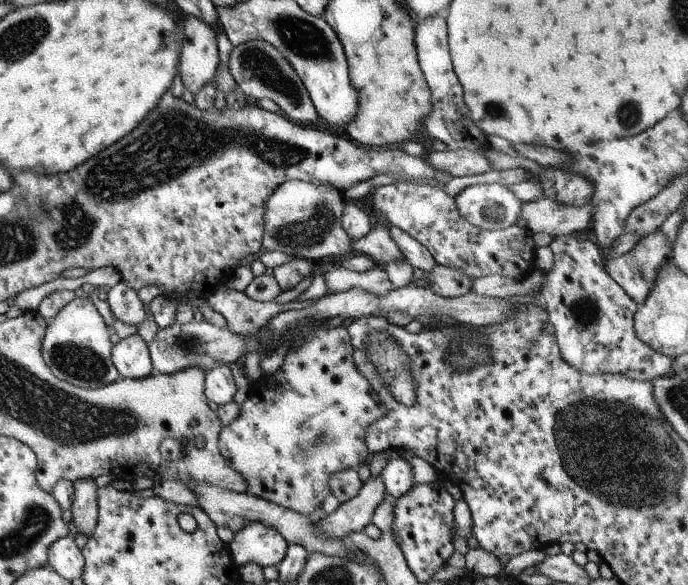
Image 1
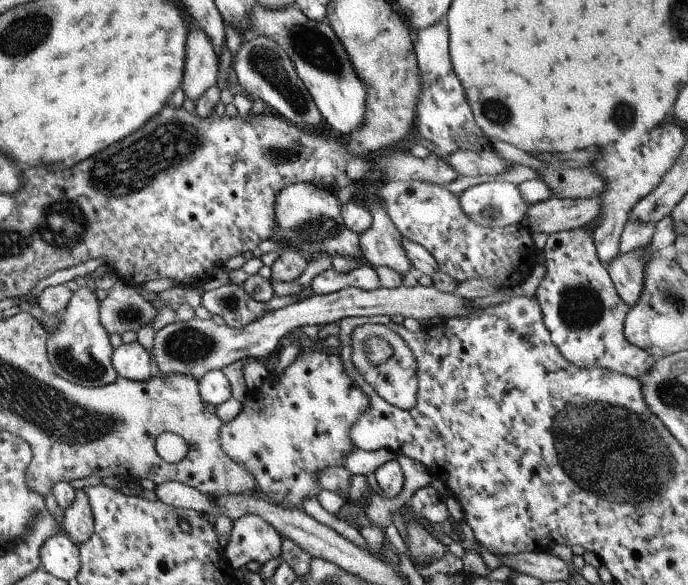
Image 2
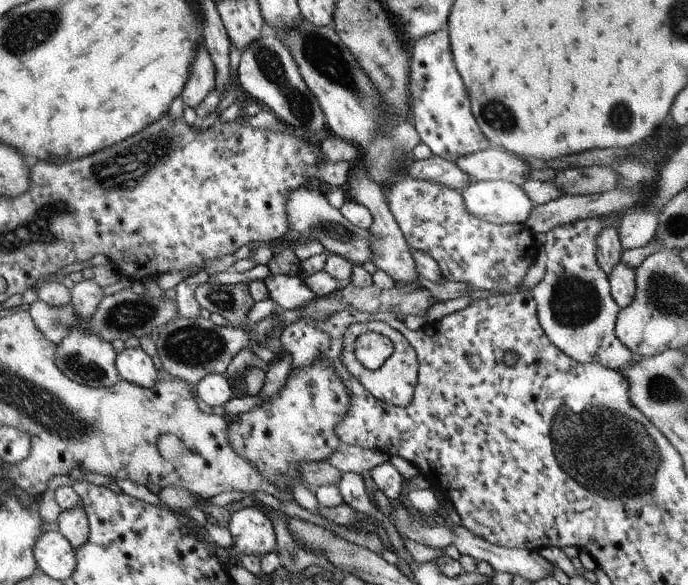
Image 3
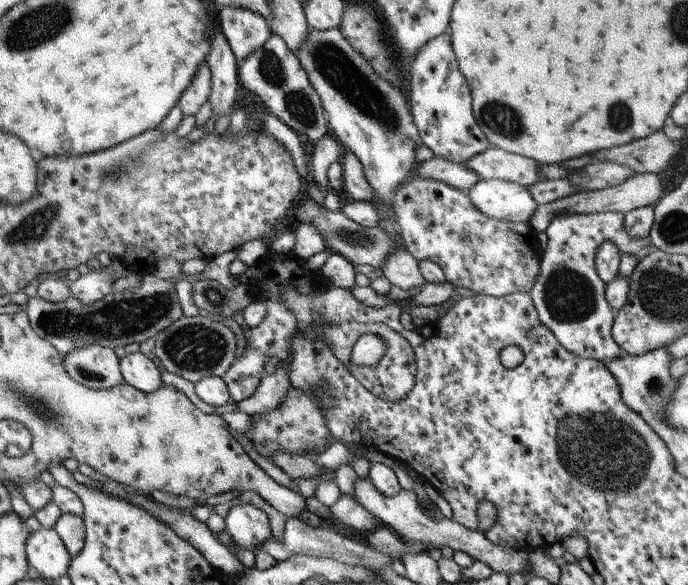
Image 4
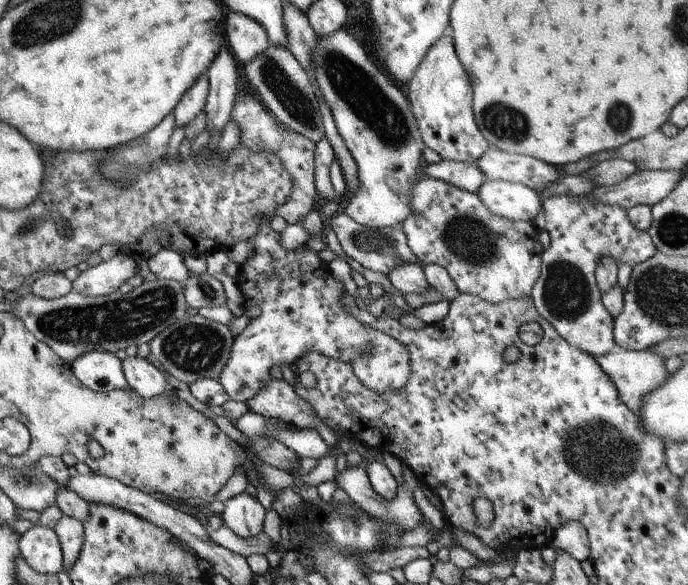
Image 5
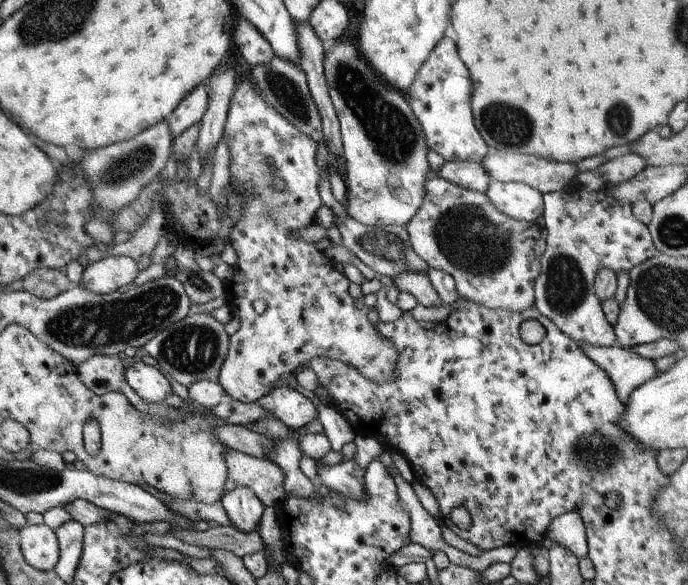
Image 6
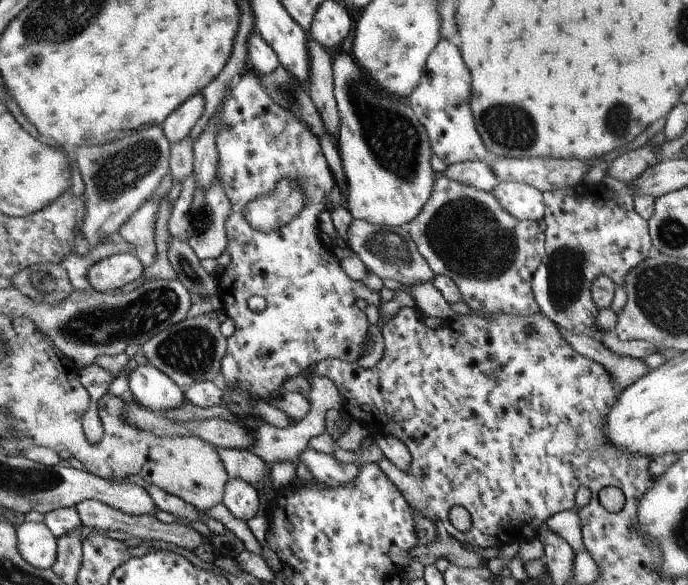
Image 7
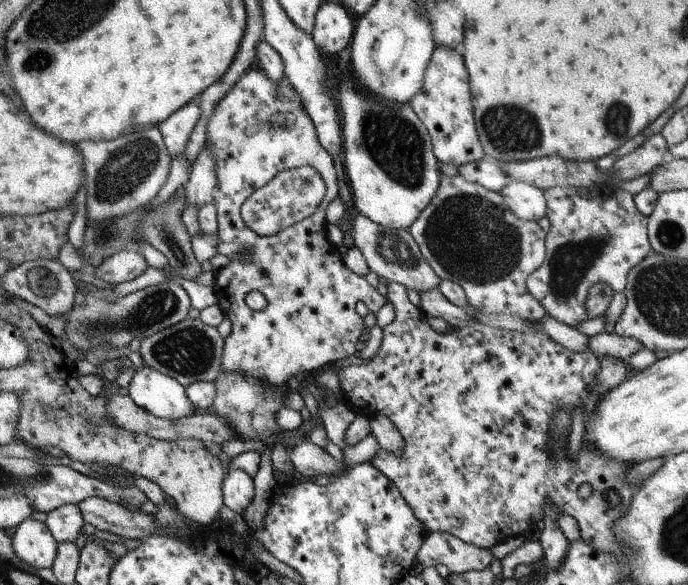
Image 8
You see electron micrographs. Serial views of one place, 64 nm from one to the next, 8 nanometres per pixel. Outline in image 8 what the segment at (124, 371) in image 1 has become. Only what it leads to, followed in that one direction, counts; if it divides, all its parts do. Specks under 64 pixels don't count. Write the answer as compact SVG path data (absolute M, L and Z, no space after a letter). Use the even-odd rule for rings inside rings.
M149 366L134 371L127 392L139 408L165 420L177 420L196 412L179 382Z

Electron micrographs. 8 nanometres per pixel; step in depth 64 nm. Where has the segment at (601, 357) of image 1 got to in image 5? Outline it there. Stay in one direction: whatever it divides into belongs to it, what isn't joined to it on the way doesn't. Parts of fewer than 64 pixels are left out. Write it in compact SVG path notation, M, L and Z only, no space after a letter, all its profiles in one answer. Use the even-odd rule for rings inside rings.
M583 195L551 196L541 202L545 212L545 231L549 236L549 246L542 249L540 254L540 274L536 277L530 300L537 311L537 314L551 324L551 328L563 338L565 344L571 348L577 348L585 354L603 356L615 346L612 337L612 316L605 310L602 304L599 286L594 278L595 266L601 256L611 256L615 264L635 265L651 258L657 251L653 246L647 231L641 232L633 228L633 224L627 218L627 211L620 206L609 206L601 202L593 202Z

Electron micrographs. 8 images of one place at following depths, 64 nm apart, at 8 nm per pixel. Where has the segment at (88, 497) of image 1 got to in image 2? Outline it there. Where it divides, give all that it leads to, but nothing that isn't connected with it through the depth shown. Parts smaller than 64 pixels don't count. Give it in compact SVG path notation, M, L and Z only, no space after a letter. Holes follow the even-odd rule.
M83 488L74 489L74 493L75 498L69 505L69 508L66 508L60 513L63 515L60 526L62 531L71 538L71 542L73 542L73 544L80 545L87 542L87 539L91 536L93 528L93 514L91 514L91 506L89 506L87 496L85 496Z

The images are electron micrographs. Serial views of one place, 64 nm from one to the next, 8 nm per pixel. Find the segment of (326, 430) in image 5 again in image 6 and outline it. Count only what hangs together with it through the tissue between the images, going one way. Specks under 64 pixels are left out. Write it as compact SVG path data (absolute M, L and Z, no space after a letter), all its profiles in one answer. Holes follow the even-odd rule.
M287 386L280 387L273 393L258 398L262 414L267 412L268 417L279 419L287 428L297 430L309 424L313 418L318 419L318 413L312 402Z

